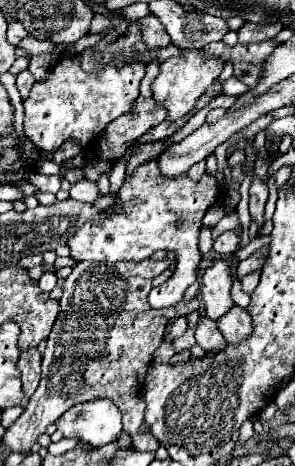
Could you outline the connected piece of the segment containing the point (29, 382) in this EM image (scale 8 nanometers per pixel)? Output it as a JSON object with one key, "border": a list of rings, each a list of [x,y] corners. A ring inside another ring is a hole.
{"border":[[[36,347],[32,349],[26,349],[22,351],[20,355],[20,361],[18,361],[18,369],[22,373],[22,389],[26,395],[32,395],[38,387],[38,381],[40,381],[40,361],[42,361],[42,355]]]}

